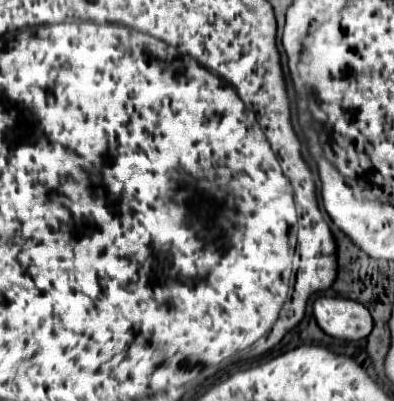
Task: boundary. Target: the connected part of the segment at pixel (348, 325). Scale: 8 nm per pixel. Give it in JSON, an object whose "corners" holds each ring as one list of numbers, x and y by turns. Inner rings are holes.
{"corners":[[317,298,313,302,313,316,325,334,341,340,361,340,373,328,369,310,349,298]]}

